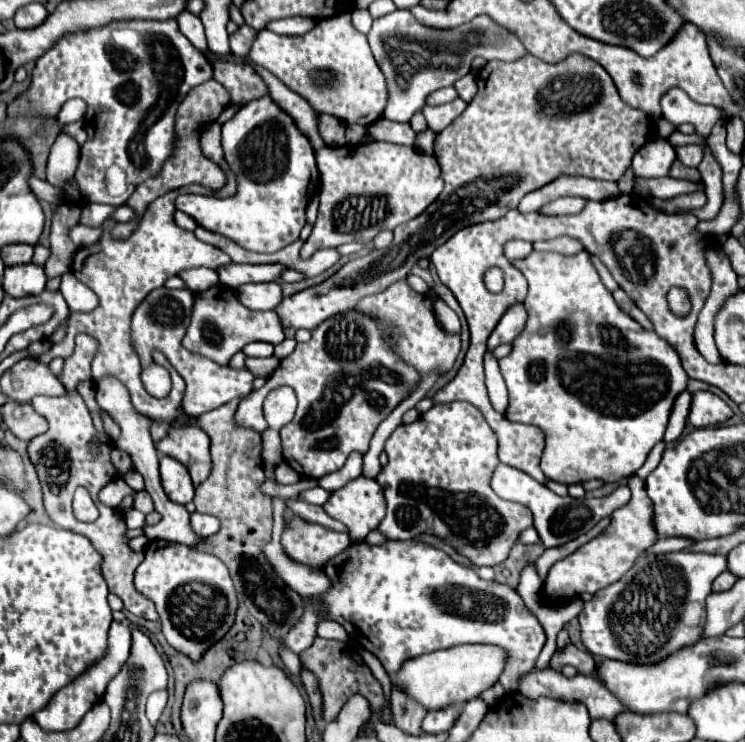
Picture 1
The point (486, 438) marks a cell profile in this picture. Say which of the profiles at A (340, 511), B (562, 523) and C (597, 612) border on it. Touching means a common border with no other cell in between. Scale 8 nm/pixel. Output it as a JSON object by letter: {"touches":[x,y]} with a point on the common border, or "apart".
{"A":{"touches":[384,499]},"B":{"touches":[500,496]},"C":"apart"}

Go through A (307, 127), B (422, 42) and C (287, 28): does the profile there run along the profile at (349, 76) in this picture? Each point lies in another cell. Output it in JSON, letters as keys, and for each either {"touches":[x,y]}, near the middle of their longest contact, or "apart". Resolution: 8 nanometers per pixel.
{"A":{"touches":[286,85]},"B":{"touches":[381,72]},"C":{"touches":[291,36]}}

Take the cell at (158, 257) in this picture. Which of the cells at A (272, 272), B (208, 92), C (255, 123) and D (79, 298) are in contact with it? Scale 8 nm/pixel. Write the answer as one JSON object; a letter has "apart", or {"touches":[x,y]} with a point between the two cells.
{"A":{"touches":[223,266]},"B":{"touches":[151,202]},"C":{"touches":[192,194]},"D":{"touches":[91,290]}}

